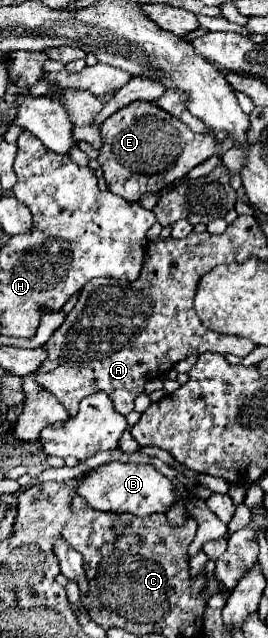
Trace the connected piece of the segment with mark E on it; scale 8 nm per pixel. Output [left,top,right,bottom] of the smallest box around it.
[98,101,218,201]

